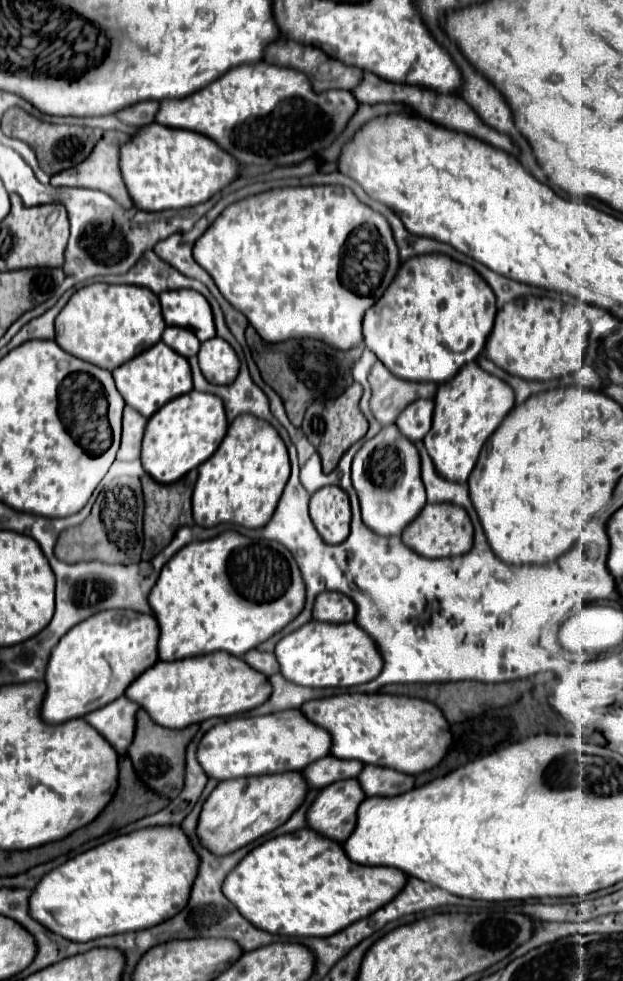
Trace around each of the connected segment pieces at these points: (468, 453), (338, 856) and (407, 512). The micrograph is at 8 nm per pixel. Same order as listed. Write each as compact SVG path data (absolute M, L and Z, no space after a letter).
M467 363L461 371L443 383L435 395L433 427L425 435L425 449L441 477L453 483L465 483L477 463L485 441L503 423L515 407L513 389L495 375L483 371L477 363Z
M299 829L273 837L249 851L223 881L223 895L253 927L271 935L329 937L381 909L403 885L405 875L401 875L401 871L393 871L393 867L357 867L357 863L349 863L339 843L329 843L329 839L321 839L321 835L313 835L309 829Z
M383 427L377 437L365 441L353 459L353 487L361 503L363 523L377 535L401 535L427 503L421 481L421 463L415 445L399 429Z

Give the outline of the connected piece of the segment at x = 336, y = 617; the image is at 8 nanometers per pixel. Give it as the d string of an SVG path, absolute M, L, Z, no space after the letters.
M327 591L317 595L313 605L313 619L321 623L351 623L355 619L355 605L349 597Z

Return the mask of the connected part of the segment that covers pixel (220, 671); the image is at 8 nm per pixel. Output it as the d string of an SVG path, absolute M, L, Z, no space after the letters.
M225 653L189 657L173 663L157 661L139 675L125 691L125 697L143 707L153 723L167 729L183 729L211 717L231 717L251 711L271 695L269 681L245 661Z

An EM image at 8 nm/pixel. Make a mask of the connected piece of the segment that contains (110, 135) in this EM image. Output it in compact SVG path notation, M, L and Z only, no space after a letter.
M105 131L103 137L99 139L97 147L91 151L89 159L85 159L85 163L79 163L73 171L73 167L69 171L61 171L57 175L51 177L51 185L53 187L87 187L87 189L99 189L105 191L107 195L111 195L113 199L117 199L117 203L121 203L121 207L125 209L133 209L133 201L129 197L129 191L125 187L125 181L121 177L121 169L119 169L119 149L121 145L125 145L131 137L127 133L121 131Z

